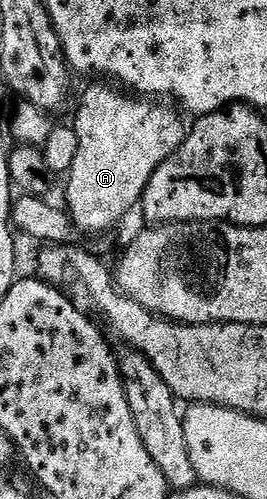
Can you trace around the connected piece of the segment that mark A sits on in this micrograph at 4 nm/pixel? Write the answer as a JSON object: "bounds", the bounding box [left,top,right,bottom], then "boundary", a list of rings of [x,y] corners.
{"bounds":[65,83,186,234],"boundary":[[[92,83],[96,84],[81,94],[76,108],[78,154],[66,174],[65,205],[77,231],[98,234],[114,227],[135,204],[137,207],[143,201],[154,170],[182,146],[186,123],[175,107],[163,108],[163,103],[125,94],[107,83]]]}

